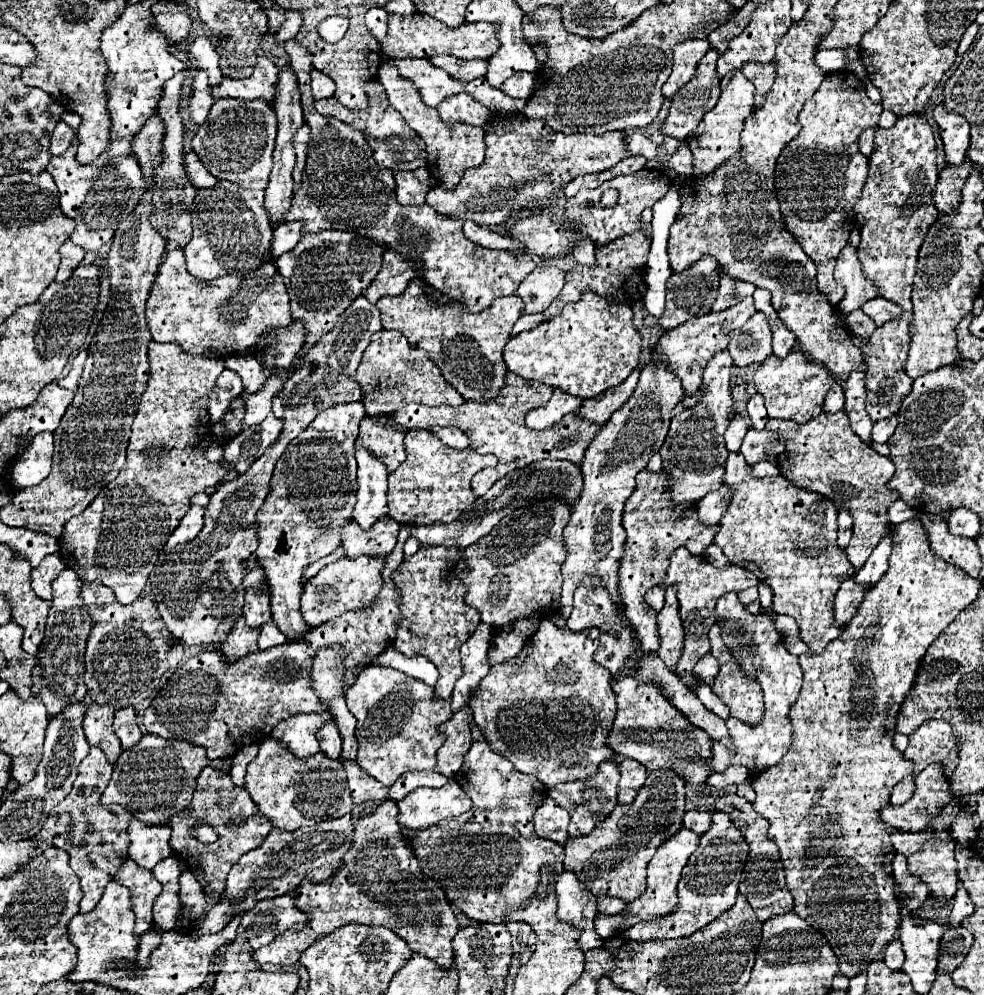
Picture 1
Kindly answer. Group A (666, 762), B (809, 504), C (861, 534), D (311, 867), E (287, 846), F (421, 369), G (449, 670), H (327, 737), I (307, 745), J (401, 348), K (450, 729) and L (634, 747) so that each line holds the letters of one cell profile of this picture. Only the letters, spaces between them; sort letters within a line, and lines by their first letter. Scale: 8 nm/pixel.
A L
B
C
D E
F J
G
H
I
K

